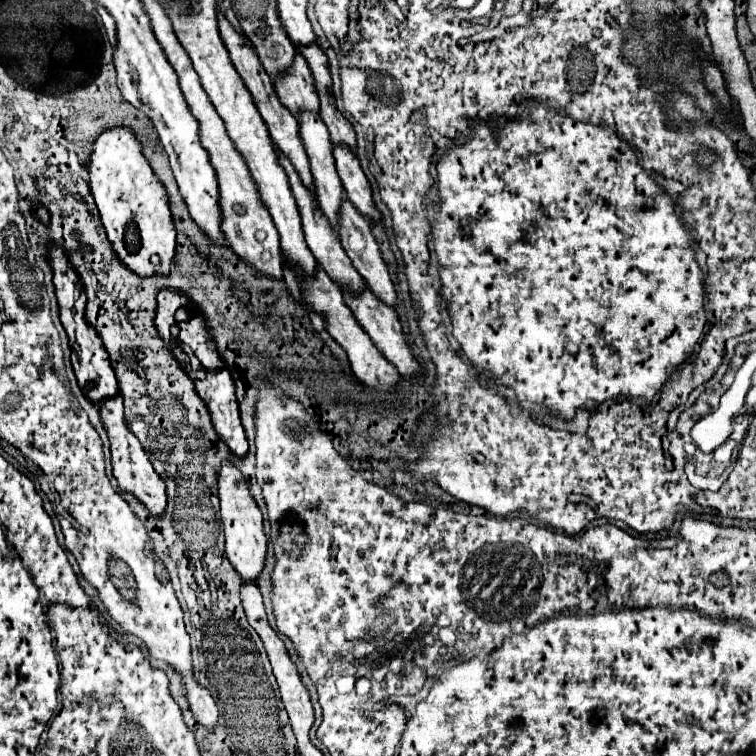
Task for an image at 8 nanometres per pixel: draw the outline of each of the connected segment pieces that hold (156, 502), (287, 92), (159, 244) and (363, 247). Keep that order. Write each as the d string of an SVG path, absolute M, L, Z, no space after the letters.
M121 396L117 398L109 398L101 404L99 408L101 412L101 418L103 418L103 424L107 428L107 434L109 434L109 440L111 440L111 462L113 462L113 476L117 478L119 482L119 488L123 492L129 492L133 494L147 510L149 514L153 514L155 518L163 516L165 514L165 508L167 508L167 494L165 494L165 482L161 480L161 476L157 476L157 472L153 470L145 450L141 448L139 440L127 430L125 426L125 420L123 420L123 400Z
M301 54L295 58L293 74L289 78L281 78L277 82L275 92L281 100L281 104L297 118L301 112L313 112L319 114L319 94L315 90L313 72L309 70L309 64Z
M113 128L103 132L91 154L91 194L101 214L107 238L117 258L139 278L169 276L175 256L175 228L167 204L167 192L145 160L133 130Z
M345 200L345 206L341 206L341 244L343 244L343 250L347 252L347 256L351 258L355 270L365 278L369 290L383 304L395 308L395 304L397 304L397 290L395 290L395 284L393 284L393 280L389 276L387 264L381 258L379 244L377 244L377 240L371 234L371 224L369 224L369 220L363 214L359 214L359 210L349 200Z

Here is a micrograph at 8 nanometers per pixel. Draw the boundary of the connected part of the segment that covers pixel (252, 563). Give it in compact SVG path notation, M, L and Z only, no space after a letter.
M223 462L219 472L219 500L225 532L225 554L245 584L257 584L257 578L261 576L267 560L267 536L263 532L261 512L247 488L247 482L231 462Z

